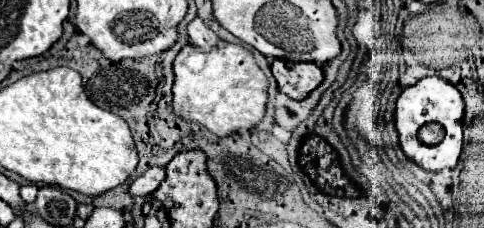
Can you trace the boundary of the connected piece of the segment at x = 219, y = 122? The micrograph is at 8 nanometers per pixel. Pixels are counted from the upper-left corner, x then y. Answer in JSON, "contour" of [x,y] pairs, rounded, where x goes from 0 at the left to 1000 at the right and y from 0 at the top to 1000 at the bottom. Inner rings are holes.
{"contour":[[[384,193],[364,237],[360,281],[355,482],[388,535],[405,535],[446,596],[471,596],[492,570],[517,570],[545,509],[554,351],[529,289],[521,237],[492,193],[450,193],[434,228]]]}

